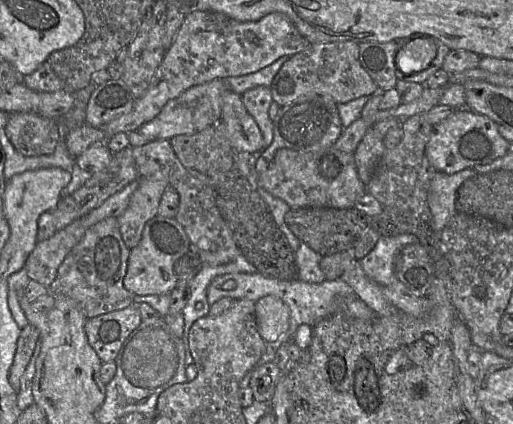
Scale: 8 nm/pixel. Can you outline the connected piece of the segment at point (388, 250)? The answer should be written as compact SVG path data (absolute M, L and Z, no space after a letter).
M413 234L380 236L374 248L362 259L360 266L365 274L381 287L396 282L394 263L402 248L408 244L419 242Z

